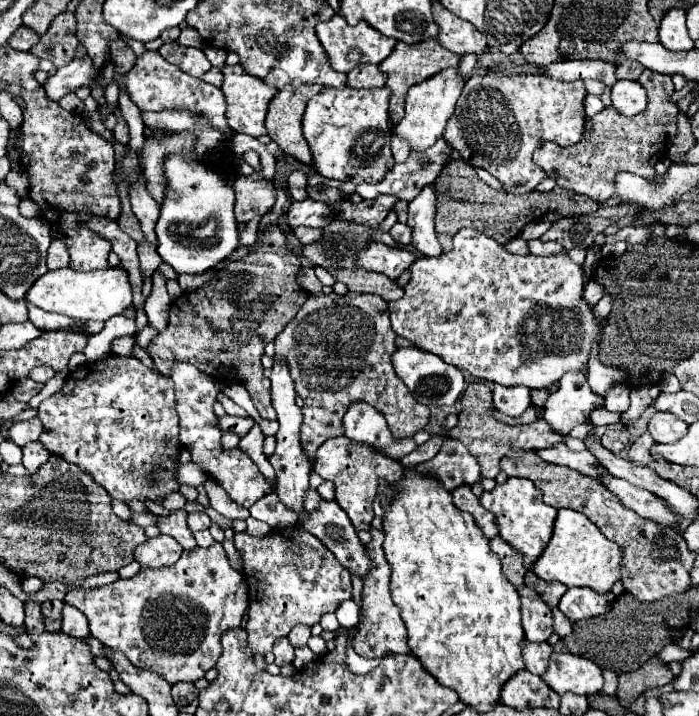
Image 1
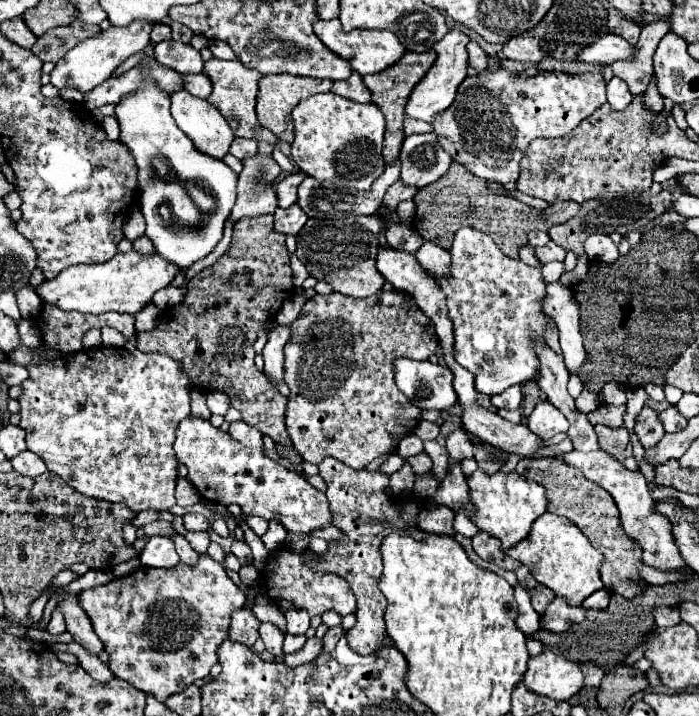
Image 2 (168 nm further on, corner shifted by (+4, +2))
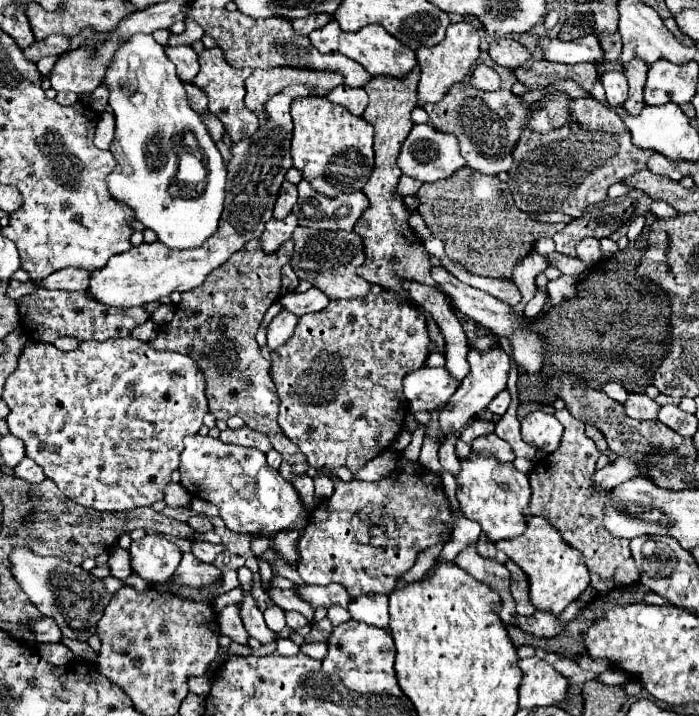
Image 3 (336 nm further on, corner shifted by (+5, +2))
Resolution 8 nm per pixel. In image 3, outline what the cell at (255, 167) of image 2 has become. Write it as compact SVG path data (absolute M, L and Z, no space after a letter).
M291 85L283 91L269 97L265 103L267 117L261 121L257 133L239 141L231 147L231 161L227 165L227 187L225 187L225 207L219 221L219 229L201 249L169 249L155 243L143 243L139 247L131 247L125 253L113 255L103 269L91 273L89 279L89 293L111 307L143 307L151 301L159 301L173 291L189 291L199 287L205 277L223 265L233 253L237 253L247 241L259 239L265 223L273 217L273 207L277 201L277 193L281 183L285 181L285 173L293 167L293 159L289 153L291 135L293 135L293 121L289 115L291 103L299 97L313 97L317 95L315 89L305 85Z

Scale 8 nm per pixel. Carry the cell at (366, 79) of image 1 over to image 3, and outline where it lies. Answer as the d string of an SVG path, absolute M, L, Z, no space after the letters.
M337 85L337 87L327 95L327 99L329 99L331 103L337 103L337 105L345 107L351 115L357 115L357 117L363 115L363 111L365 111L365 107L367 107L367 101L369 101L365 89L361 89L361 87L359 87L359 89L353 89L353 87L349 87L349 85Z

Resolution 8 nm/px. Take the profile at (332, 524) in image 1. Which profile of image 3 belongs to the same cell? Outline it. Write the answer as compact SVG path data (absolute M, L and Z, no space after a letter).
M191 435L185 437L185 449L181 453L181 485L199 499L211 501L219 507L219 517L225 527L235 533L249 533L253 537L271 537L277 531L291 529L305 521L309 511L301 503L299 493L289 485L279 471L271 469L265 455L257 449L245 449L239 445L225 445L213 437Z

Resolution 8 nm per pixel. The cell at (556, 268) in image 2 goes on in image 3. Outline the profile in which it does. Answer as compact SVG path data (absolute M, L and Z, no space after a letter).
M537 291L535 297L533 297L531 301L527 301L523 315L525 315L527 319L533 319L533 317L537 317L537 315L541 313L543 305L545 305L545 293L543 293L543 291Z

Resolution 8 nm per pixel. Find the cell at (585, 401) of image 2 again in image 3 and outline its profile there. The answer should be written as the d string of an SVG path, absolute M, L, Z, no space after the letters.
M565 409L557 411L555 417L565 427L565 433L559 449L551 453L547 459L537 461L533 471L529 473L531 499L525 513L545 517L551 525L555 525L555 529L561 533L567 545L583 553L589 571L597 573L599 577L613 579L617 565L631 557L631 549L629 549L629 539L613 537L601 525L603 507L605 501L609 501L609 493L607 491L597 493L591 489L591 475L595 473L595 463L601 453L597 451L595 443L585 435L585 423L575 419Z

